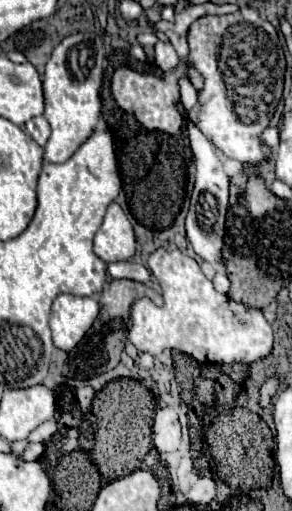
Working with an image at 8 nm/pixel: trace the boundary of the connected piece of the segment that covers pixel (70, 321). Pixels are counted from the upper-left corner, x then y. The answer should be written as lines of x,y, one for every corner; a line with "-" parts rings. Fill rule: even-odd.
59,294
51,306
53,344
73,350
99,316
99,304
89,296

